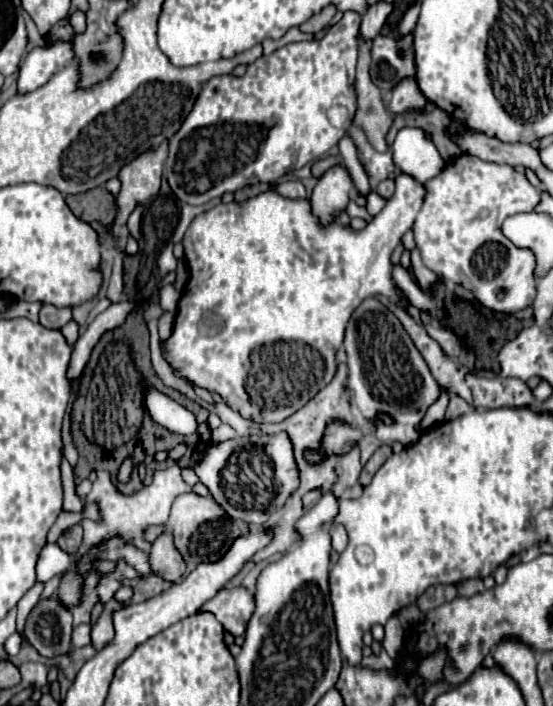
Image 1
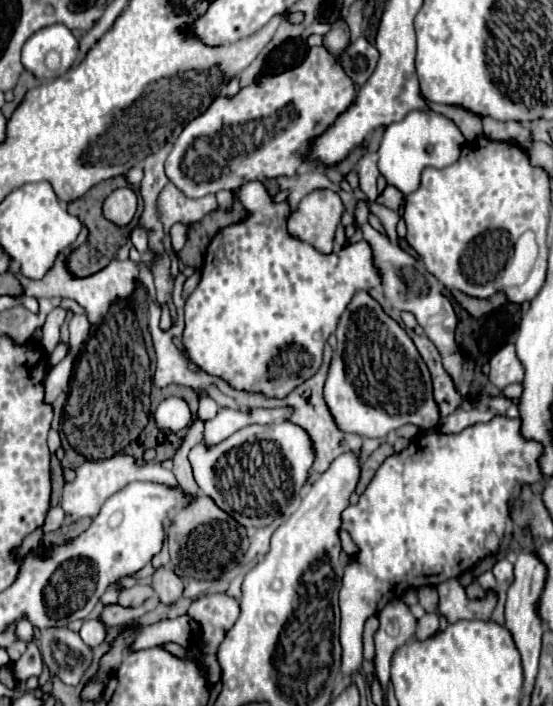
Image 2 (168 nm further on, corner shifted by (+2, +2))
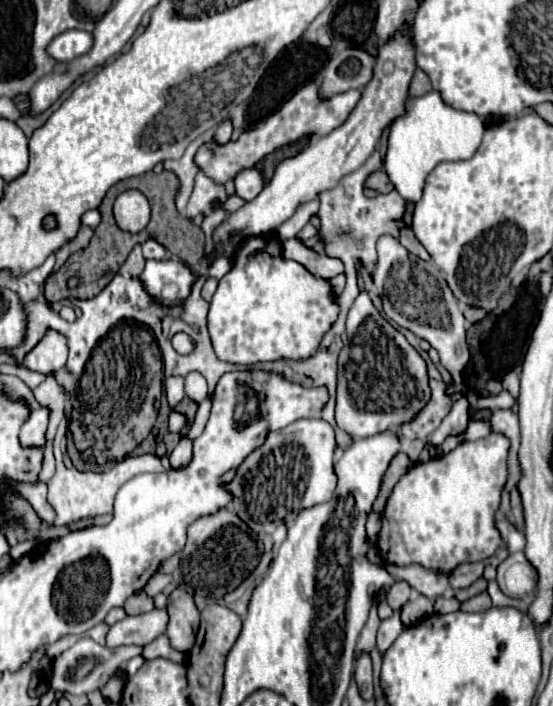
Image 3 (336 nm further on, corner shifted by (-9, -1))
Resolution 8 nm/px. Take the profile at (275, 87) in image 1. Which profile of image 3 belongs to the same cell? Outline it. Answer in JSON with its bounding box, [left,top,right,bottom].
[195,80,361,184]

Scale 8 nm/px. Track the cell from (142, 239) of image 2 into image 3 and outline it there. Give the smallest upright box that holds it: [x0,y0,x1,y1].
[143,238,169,260]

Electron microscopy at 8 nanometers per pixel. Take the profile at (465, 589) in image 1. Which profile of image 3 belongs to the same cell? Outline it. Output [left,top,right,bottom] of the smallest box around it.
[461,592,491,612]

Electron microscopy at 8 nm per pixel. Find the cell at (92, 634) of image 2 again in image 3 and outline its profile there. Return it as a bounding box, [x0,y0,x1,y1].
[107,610,167,646]

